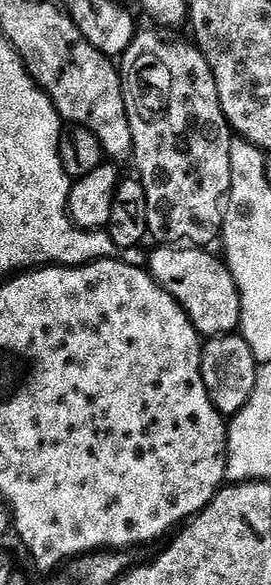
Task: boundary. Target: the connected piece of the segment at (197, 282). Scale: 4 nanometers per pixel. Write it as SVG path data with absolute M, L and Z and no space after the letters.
M158 247L155 250L148 257L150 276L168 295L176 298L199 334L206 339L233 334L240 323L242 304L225 260L221 256L213 257L202 247Z

